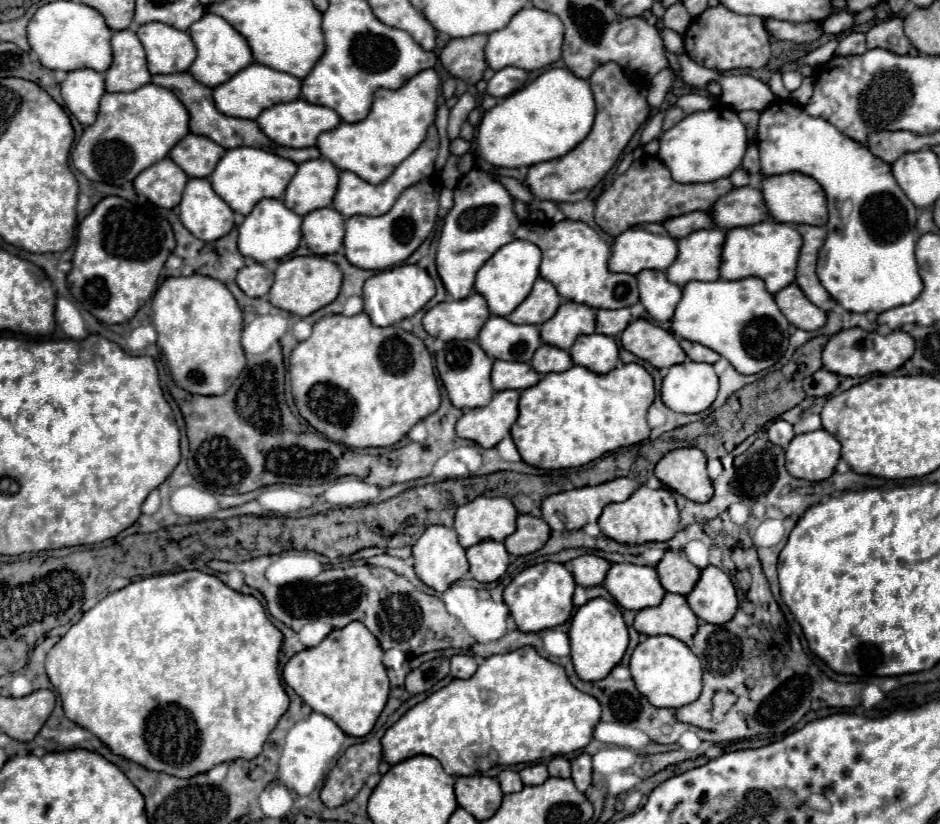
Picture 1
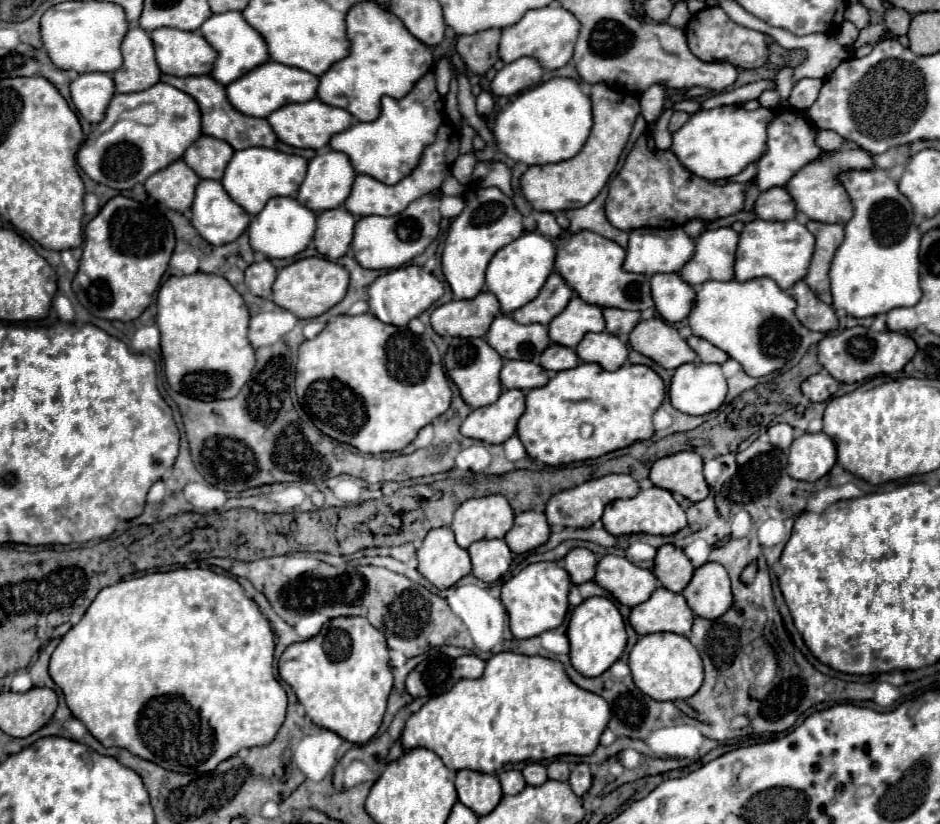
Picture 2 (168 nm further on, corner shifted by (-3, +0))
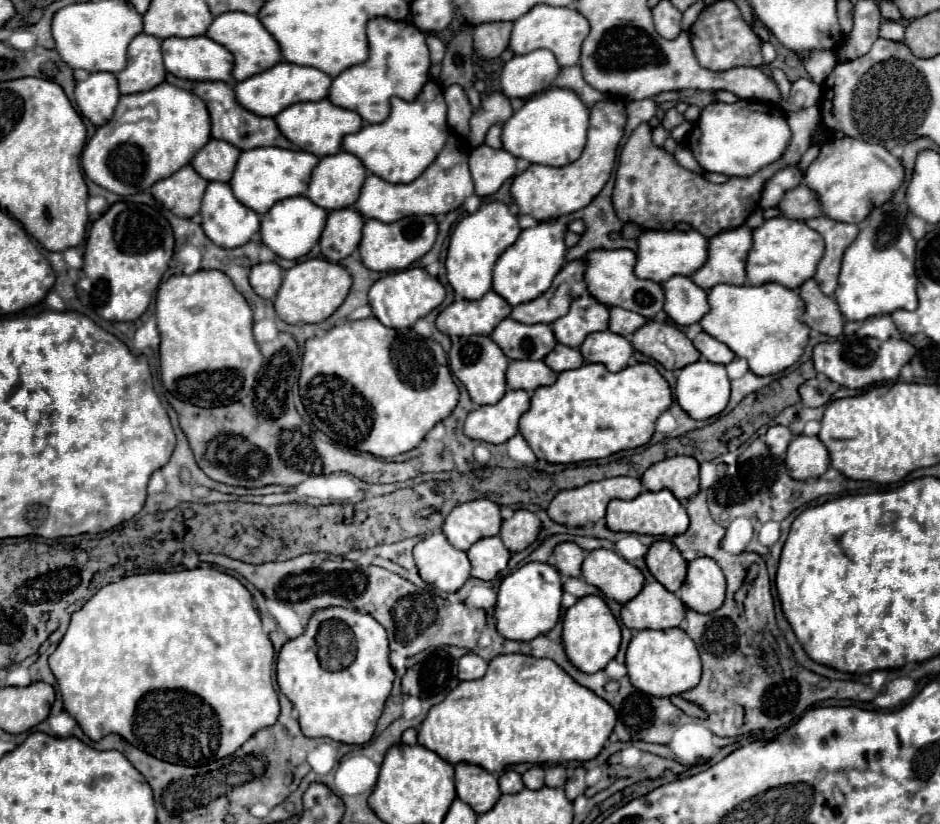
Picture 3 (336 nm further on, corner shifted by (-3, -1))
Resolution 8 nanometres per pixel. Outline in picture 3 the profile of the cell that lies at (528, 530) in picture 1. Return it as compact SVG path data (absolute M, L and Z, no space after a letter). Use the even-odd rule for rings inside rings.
M517 510L501 526L501 540L509 552L523 552L537 540L541 532L541 520L529 510Z

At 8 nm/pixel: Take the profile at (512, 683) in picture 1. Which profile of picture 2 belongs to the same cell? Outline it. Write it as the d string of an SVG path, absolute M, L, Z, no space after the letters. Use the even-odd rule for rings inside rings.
M497 653L493 655L489 661L487 661L487 667L485 667L485 673L479 677L479 679L461 679L453 685L451 691L447 691L445 695L439 695L439 697L433 697L429 699L415 715L409 717L407 725L405 725L405 731L401 735L401 743L405 749L413 749L413 747L425 747L425 749L431 749L435 751L443 763L453 769L453 771L459 771L459 769L473 769L473 771L481 771L481 773L495 773L497 769L501 769L505 763L519 763L519 761L549 761L553 757L559 757L559 755L591 755L595 751L595 747L599 745L599 737L601 733L605 731L607 723L611 719L611 711L609 711L609 705L603 697L591 693L591 691L585 691L581 687L577 687L565 673L563 665L559 661L553 661L553 659L545 659L545 657L527 657L527 655L519 655L519 653Z

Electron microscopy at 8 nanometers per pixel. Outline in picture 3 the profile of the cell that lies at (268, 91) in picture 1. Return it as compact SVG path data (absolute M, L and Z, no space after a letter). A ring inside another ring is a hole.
M279 62L273 68L255 74L243 82L235 84L235 96L237 102L251 110L253 114L259 116L275 116L279 114L279 110L295 104L295 102L315 102L319 98L327 96L327 86L331 86L331 76L327 76L325 72L317 70L317 68L309 68L309 66L297 66L291 62Z

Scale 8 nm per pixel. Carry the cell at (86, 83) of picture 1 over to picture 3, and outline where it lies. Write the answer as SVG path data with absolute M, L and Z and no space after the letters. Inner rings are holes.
M111 72L89 74L87 80L81 80L75 86L75 102L79 112L95 126L103 126L113 116L117 100L117 78Z

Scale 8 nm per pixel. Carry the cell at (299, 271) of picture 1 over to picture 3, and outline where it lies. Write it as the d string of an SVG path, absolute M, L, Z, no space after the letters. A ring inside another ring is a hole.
M311 258L311 260L295 264L293 268L285 272L283 284L277 292L275 312L287 324L323 322L343 304L343 300L349 294L349 288L351 288L351 276L343 266L323 258Z

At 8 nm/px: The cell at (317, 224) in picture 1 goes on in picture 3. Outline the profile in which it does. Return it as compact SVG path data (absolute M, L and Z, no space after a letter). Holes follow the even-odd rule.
M355 208L347 210L333 210L327 216L319 246L321 254L329 262L339 262L347 258L361 240L361 228L365 220Z

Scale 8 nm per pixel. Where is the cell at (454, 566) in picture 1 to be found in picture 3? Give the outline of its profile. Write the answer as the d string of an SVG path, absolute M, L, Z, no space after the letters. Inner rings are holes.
M443 532L423 538L413 550L419 576L443 592L457 592L469 578L471 564L465 552L449 544Z

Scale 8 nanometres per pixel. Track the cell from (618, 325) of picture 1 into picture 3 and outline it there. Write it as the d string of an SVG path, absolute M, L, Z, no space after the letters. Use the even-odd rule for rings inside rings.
M611 308L611 318L609 318L609 330L621 336L631 336L635 330L639 330L647 320L631 310L623 308Z

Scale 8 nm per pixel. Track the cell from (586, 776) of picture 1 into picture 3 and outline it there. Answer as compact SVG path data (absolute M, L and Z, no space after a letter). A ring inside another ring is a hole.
M575 768L573 776L567 780L565 784L565 794L569 800L575 800L577 796L581 796L585 792L587 784L585 784L585 768Z

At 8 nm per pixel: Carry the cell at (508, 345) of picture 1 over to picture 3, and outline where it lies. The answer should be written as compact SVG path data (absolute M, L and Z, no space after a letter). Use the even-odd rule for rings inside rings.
M505 318L491 332L491 340L509 360L543 360L557 344L549 324L521 324Z

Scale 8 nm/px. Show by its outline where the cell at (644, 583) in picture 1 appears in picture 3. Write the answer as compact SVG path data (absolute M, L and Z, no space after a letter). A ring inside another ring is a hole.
M605 548L593 550L585 556L581 576L589 584L597 586L607 598L617 600L619 604L625 604L635 598L645 584L645 578L639 568L629 564L617 552Z

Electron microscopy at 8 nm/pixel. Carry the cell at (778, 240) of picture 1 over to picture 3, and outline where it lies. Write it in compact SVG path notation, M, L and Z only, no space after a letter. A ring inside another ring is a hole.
M777 216L765 220L759 228L753 230L753 246L747 254L747 282L759 286L763 282L777 282L787 288L799 288L805 280L815 274L815 266L823 256L823 238L811 230L801 220L789 220Z

